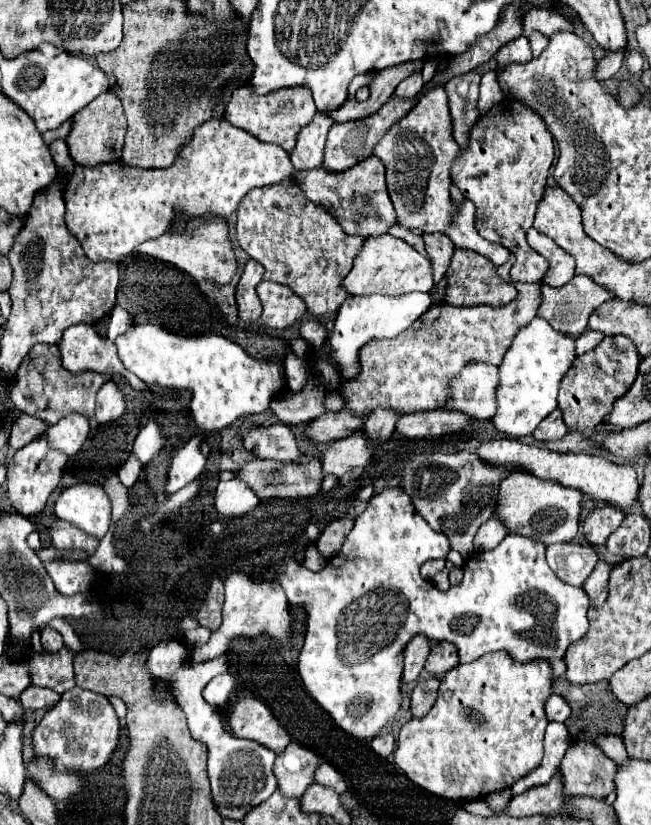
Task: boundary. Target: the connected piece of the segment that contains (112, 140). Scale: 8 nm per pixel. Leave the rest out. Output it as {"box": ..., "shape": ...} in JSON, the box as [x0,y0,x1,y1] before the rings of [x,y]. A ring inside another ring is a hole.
{"box":[66,92,126,166],"shape":[[[104,92],[74,116],[74,126],[66,142],[68,142],[70,156],[76,164],[96,166],[100,162],[120,160],[124,136],[126,136],[126,116],[124,116],[122,104],[118,96],[114,96],[114,92]]]}

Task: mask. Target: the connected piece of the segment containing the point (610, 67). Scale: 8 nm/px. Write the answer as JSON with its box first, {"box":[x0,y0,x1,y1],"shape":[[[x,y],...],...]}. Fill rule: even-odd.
{"box":[594,50,626,80],"shape":[[[623,50],[619,51],[604,51],[604,56],[596,62],[596,70],[594,70],[594,78],[596,80],[608,80],[610,76],[614,76],[618,70],[620,70],[620,66],[622,66],[624,56],[626,56]]]}

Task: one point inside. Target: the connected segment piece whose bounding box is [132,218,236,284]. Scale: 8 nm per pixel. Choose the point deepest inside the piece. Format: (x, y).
(208, 254)

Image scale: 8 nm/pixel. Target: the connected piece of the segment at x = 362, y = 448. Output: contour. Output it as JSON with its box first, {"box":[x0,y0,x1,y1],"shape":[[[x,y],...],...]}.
{"box":[322,432,372,480],"shape":[[[356,432],[350,438],[342,438],[332,442],[324,452],[322,452],[322,476],[336,476],[338,480],[342,478],[344,472],[348,472],[354,466],[368,466],[372,460],[370,444],[366,442],[364,432]]]}

